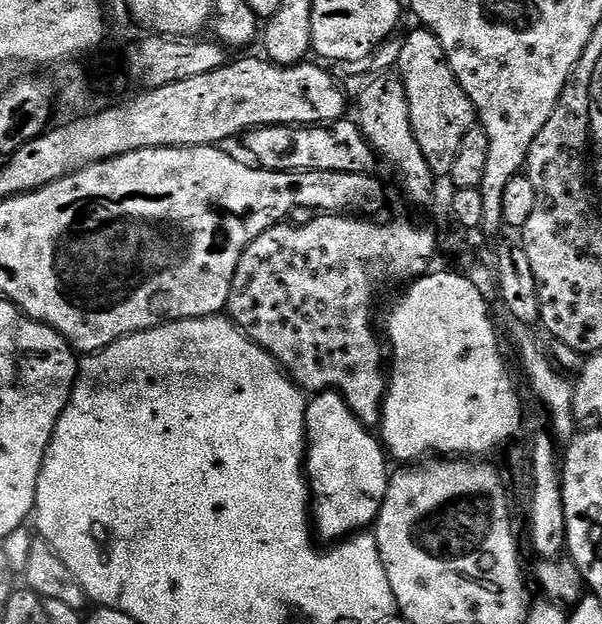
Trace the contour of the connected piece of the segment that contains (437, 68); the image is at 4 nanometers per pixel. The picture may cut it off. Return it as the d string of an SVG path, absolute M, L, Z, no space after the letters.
M425 27L417 28L404 37L396 72L406 88L412 131L416 135L416 143L420 143L420 151L424 151L424 159L428 159L428 167L436 175L448 175L452 171L452 163L456 163L456 151L460 151L460 142L464 135L468 135L468 131L475 128L476 110L464 87L460 87L448 63L444 47L440 47L440 39L436 39L436 35Z

